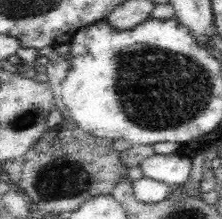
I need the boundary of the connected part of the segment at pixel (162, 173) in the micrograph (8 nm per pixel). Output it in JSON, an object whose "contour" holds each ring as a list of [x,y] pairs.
{"contour":[[[155,153],[149,159],[145,159],[139,167],[143,171],[143,177],[147,179],[155,179],[171,187],[181,187],[189,179],[191,165],[193,165],[193,159],[183,153],[171,153],[171,155]]]}

